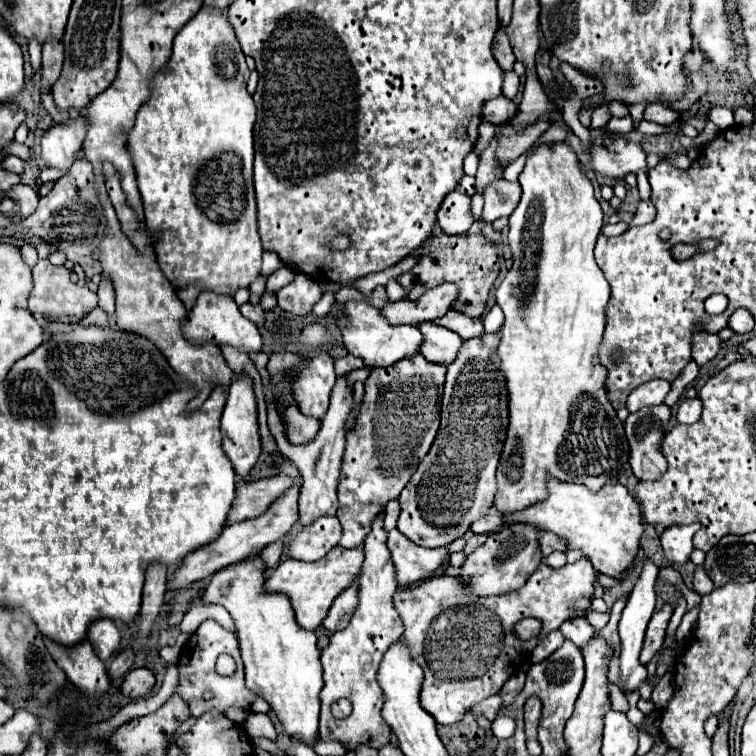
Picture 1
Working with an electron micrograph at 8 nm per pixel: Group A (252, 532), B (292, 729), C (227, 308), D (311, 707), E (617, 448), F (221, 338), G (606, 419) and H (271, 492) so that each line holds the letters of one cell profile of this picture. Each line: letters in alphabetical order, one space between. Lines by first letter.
A
B D
C F
E G
H

